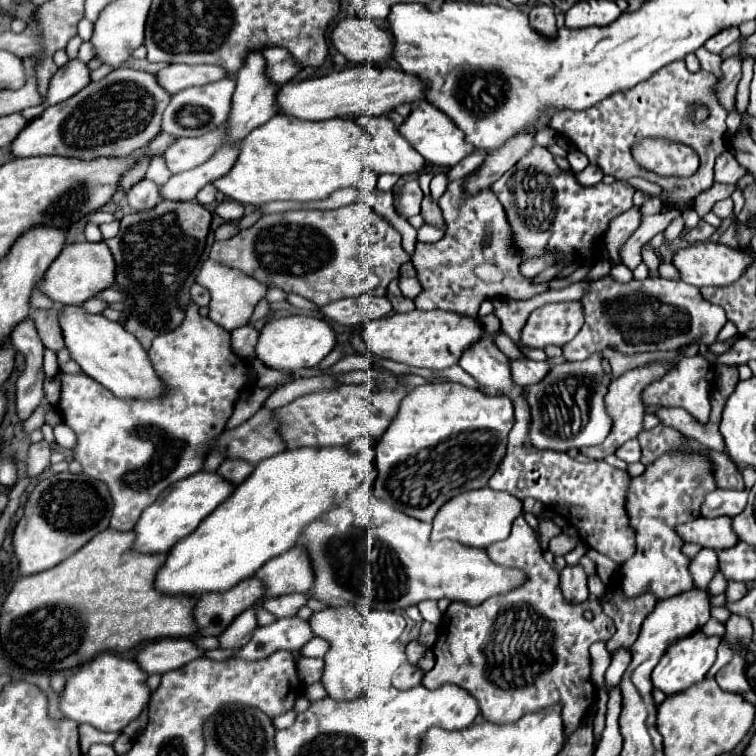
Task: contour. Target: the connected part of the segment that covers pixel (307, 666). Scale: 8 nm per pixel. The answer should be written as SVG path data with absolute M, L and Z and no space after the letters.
M300 657L296 661L298 665L298 675L306 685L312 685L316 681L320 681L322 677L322 669L324 669L324 661L322 659L308 659L308 657Z

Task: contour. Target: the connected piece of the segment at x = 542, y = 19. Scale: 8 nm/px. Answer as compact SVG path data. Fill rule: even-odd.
M536 5L530 11L530 25L546 35L546 37L554 37L556 35L556 19L554 19L554 9L550 5Z

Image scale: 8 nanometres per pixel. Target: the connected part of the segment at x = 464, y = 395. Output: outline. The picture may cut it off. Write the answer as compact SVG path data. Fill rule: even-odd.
M428 383L424 387L412 389L400 403L396 417L376 443L376 469L378 479L374 485L374 495L392 503L398 511L432 523L436 511L452 497L482 489L488 479L498 469L504 457L508 431L514 425L514 407L508 397L488 397L478 389L468 389L460 383Z

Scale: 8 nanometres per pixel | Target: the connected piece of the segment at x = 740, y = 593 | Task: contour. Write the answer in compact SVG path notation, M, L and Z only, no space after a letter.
M730 581L730 583L728 583L728 589L726 589L728 601L738 601L738 599L742 599L746 593L748 593L748 587L746 587L744 583L736 583L736 581Z

